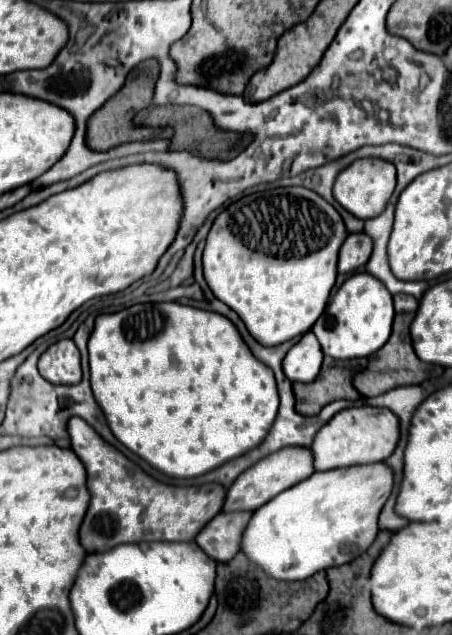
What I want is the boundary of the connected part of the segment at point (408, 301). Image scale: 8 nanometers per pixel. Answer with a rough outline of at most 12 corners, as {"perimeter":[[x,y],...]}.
{"perimeter":[[395,295],[397,313],[415,313],[419,301],[409,295]]}

